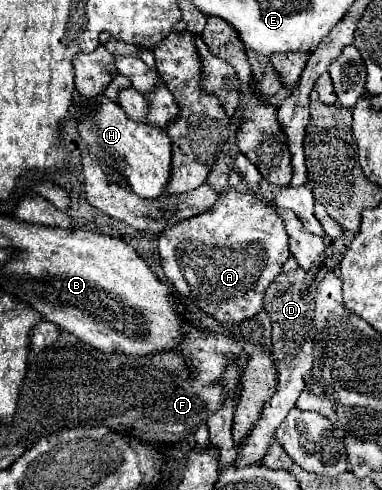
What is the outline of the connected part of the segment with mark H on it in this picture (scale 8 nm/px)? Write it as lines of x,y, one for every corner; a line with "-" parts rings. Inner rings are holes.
104,95
98,97
98,107
102,109
94,111
92,117
86,117
84,109
80,115
80,137
90,145
90,153
94,153
102,165
110,165
116,157
126,159
128,167
124,169
124,179
128,181
130,189
144,199
160,197
168,185
168,175
172,175
172,141
168,139
168,133
160,127
128,119
124,109

